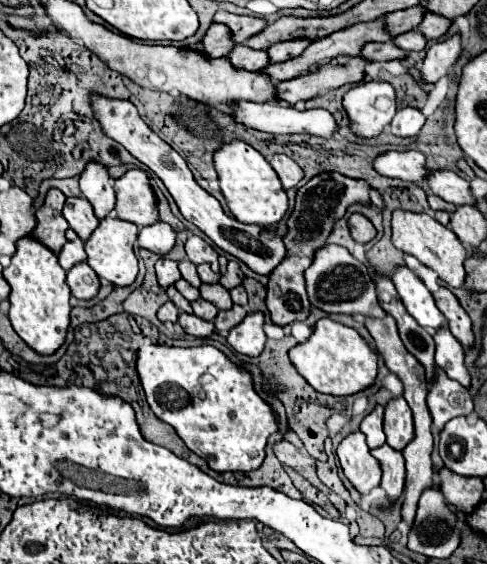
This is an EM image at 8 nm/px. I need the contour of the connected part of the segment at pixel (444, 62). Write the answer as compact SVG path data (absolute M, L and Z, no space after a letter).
M459 34L447 38L445 42L435 42L423 60L421 66L421 82L435 84L439 78L443 78L449 68L457 62L461 52L461 38Z

